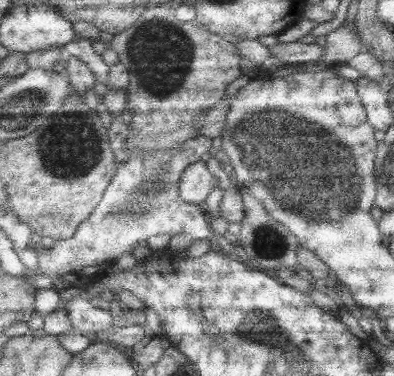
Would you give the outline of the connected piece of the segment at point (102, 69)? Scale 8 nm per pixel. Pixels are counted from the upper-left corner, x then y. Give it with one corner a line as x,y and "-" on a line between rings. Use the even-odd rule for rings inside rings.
78,35
76,41
72,41
70,45
62,47
62,49
64,49
70,57
82,59
82,61
94,71
98,83
108,87
108,77
110,77
112,67
108,67
108,65
104,63
104,59
100,57
100,53
94,49
94,41
96,41
96,39
88,39
88,37
80,37
80,35

